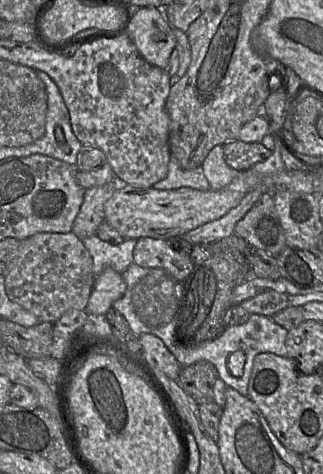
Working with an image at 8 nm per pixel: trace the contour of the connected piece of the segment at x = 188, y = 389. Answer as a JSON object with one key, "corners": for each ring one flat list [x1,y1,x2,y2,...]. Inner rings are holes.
{"corners":[[199,360,181,367,178,384,198,404,214,401,213,386,219,378,216,367,207,360]]}

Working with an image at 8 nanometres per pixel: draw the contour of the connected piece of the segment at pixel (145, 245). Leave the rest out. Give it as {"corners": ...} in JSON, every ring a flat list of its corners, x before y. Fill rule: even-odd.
{"corners":[[138,238,133,257,138,266,161,268,180,282,185,281,194,268,188,253,176,251,168,240,164,239]]}

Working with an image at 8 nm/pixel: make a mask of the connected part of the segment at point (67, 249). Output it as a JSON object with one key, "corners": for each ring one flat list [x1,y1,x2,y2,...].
{"corners":[[72,231,39,232,21,240,16,265,5,276,9,299,34,314,39,322,54,323,69,310,85,310,93,285,93,259]]}

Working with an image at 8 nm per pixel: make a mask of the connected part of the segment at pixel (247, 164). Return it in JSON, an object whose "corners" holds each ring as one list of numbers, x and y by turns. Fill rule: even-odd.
{"corners":[[236,139,222,146,226,163,239,172,252,168,256,163,267,159,272,153,261,142,243,142]]}

